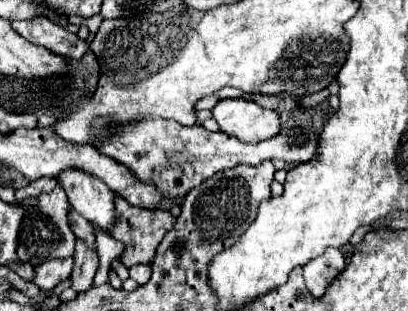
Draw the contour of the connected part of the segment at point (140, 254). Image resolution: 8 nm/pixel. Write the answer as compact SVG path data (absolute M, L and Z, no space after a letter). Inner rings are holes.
M115 195L115 225L113 225L113 233L109 233L113 239L121 241L125 245L123 253L121 253L121 263L125 267L133 267L139 263L149 265L155 257L155 249L161 243L161 239L165 237L167 231L173 229L175 225L175 217L169 211L149 211L149 209L141 209L141 207L133 207L129 205L123 197Z

